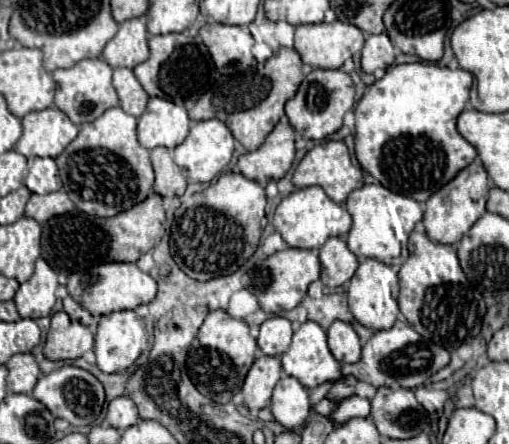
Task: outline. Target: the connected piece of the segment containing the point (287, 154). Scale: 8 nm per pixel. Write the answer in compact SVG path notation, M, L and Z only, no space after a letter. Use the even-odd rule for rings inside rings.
M282 117L274 131L256 151L240 155L238 169L244 177L254 179L260 185L266 185L268 181L278 181L288 173L294 155L296 155L294 129L290 121Z

